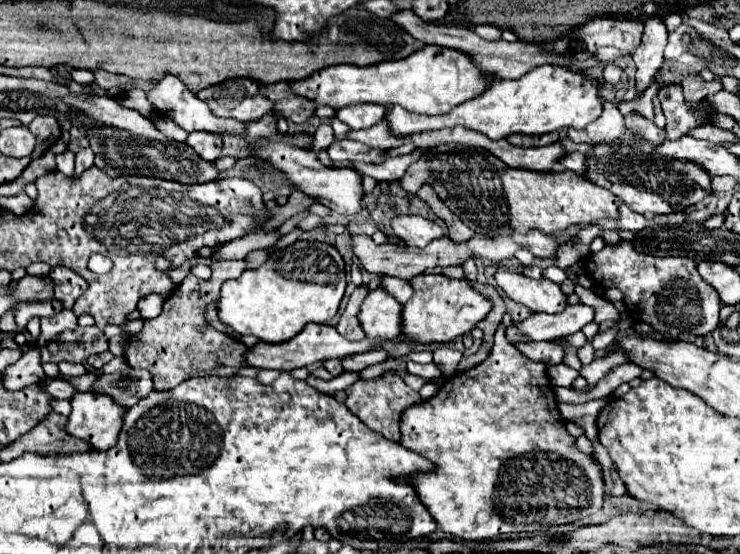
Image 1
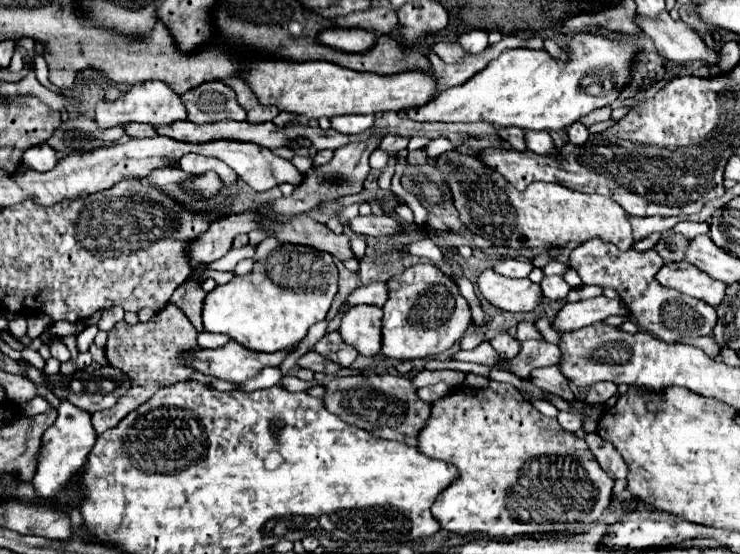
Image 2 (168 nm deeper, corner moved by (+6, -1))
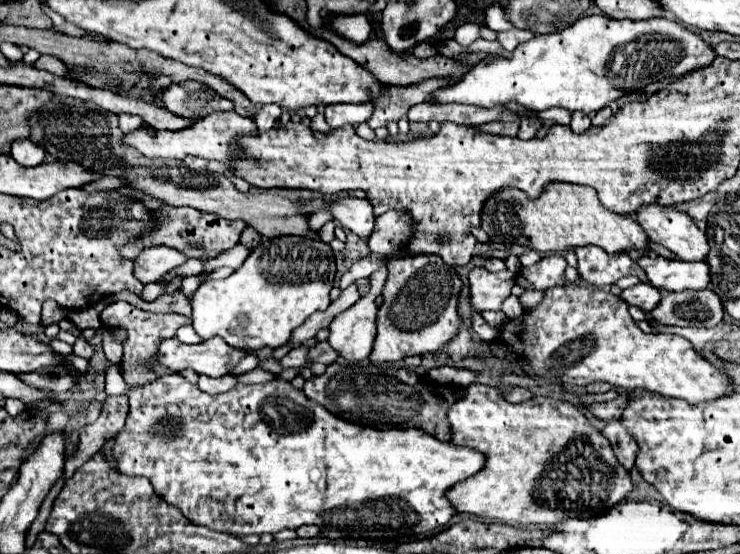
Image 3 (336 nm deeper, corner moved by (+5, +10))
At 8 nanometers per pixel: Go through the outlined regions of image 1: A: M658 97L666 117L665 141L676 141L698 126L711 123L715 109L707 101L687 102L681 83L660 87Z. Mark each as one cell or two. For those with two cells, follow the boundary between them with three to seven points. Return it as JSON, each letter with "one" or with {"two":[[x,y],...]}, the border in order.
{"A":"one"}

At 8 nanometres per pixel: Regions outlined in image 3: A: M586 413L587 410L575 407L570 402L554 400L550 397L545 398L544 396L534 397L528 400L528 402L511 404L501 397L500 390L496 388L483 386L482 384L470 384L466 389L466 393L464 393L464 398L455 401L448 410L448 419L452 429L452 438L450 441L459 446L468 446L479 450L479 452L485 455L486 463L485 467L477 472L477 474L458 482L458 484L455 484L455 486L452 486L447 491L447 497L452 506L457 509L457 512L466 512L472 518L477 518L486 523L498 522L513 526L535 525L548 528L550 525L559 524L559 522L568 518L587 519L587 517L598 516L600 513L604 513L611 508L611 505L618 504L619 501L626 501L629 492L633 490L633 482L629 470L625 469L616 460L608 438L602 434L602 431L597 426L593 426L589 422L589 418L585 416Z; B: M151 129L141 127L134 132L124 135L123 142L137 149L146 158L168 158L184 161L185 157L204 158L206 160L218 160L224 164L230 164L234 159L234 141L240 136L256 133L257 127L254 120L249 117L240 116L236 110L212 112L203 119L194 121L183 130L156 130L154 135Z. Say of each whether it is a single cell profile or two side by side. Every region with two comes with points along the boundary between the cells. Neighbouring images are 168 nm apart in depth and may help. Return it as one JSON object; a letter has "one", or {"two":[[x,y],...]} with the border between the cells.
{"A":"one","B":"one"}

